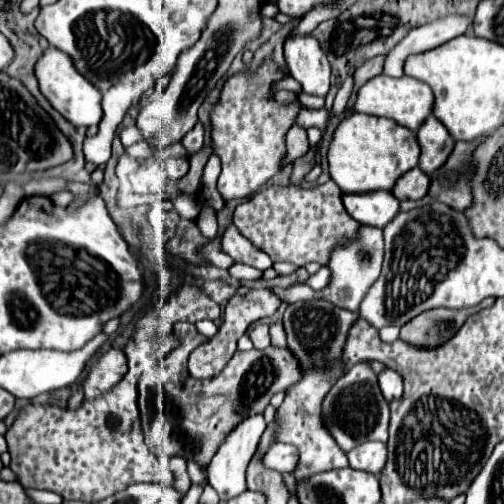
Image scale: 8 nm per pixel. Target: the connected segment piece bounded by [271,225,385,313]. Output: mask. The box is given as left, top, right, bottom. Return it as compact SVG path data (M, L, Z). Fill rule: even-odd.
M359 225L355 239L343 243L343 245L335 245L335 249L329 255L329 271L331 271L331 279L329 285L325 285L323 289L315 291L306 285L294 285L285 288L273 287L273 292L282 300L288 303L297 301L311 301L315 299L323 299L323 301L331 301L331 305L339 307L339 309L347 309L357 313L359 305L363 301L363 295L367 295L367 291L371 289L371 285L379 279L381 273L381 265L383 265L383 229L379 227L371 227L371 225Z

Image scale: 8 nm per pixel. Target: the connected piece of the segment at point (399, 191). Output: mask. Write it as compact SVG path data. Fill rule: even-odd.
M419 167L407 171L407 175L399 177L395 183L395 189L391 191L399 201L403 199L423 199L427 195L427 185L431 185L431 179L427 173L423 173Z

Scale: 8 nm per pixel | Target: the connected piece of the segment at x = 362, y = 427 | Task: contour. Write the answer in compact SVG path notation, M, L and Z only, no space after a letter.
M347 371L327 393L321 405L323 425L329 429L331 437L337 441L343 453L365 441L387 441L389 427L389 403L383 397L377 381L351 381L351 371Z

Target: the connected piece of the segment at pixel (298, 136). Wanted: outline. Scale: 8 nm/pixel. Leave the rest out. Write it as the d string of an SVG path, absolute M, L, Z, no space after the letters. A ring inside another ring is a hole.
M293 125L287 131L287 161L283 161L283 165L295 161L297 157L305 155L309 149L309 141L307 141L307 131L303 127Z

